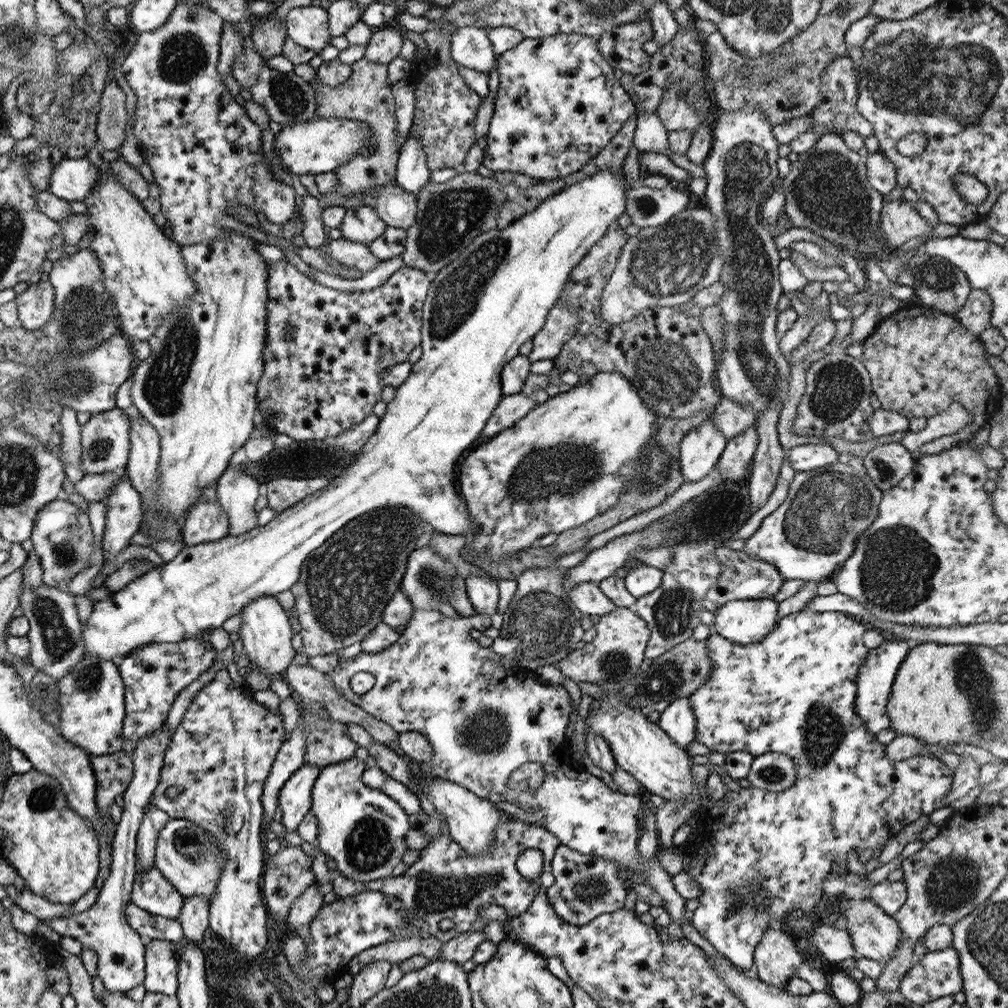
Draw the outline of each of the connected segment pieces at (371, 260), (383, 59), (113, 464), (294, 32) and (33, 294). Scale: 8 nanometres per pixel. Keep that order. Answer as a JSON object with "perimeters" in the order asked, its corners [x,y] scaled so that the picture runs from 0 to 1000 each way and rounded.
{"perimeters":[[[[342,237],[328,238],[324,244],[324,250],[340,265],[350,265],[359,272],[363,272],[376,261],[363,244]]],[[[382,28],[368,34],[361,46],[362,59],[384,64],[395,56],[399,47],[398,34],[392,28]]],[[[112,404],[110,407],[90,412],[88,417],[79,423],[79,440],[79,462],[84,464],[86,470],[106,469],[112,465],[124,463],[126,450],[128,450],[128,444],[130,444],[130,439],[128,439],[128,414],[126,414],[124,407]]],[[[301,6],[289,8],[282,16],[285,36],[295,45],[316,52],[327,44],[324,32],[325,16],[317,6]]],[[[48,279],[30,282],[24,289],[19,289],[14,299],[19,323],[29,328],[45,325],[54,302],[53,286]]]]}

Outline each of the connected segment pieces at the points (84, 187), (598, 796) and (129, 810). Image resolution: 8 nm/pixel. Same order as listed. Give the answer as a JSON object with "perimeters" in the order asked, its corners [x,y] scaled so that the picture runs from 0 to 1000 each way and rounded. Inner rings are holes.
{"perimeters":[[[[61,156],[49,174],[47,189],[66,200],[81,200],[96,180],[96,170],[85,156],[79,158]]],[[[410,605],[402,623],[394,635],[375,648],[360,648],[350,653],[337,654],[335,660],[325,668],[332,686],[348,699],[360,704],[364,710],[370,710],[382,716],[394,729],[402,726],[414,726],[426,735],[429,746],[424,757],[427,767],[439,774],[444,774],[463,782],[471,790],[486,796],[500,811],[508,814],[539,819],[549,827],[557,838],[576,847],[596,849],[610,855],[615,864],[626,867],[638,867],[642,879],[654,887],[658,901],[666,914],[673,918],[684,917],[680,911],[678,890],[674,889],[665,869],[654,858],[650,849],[637,851],[632,843],[634,815],[632,808],[636,802],[635,789],[622,789],[616,785],[602,782],[596,772],[581,766],[576,756],[566,756],[566,743],[561,731],[568,696],[564,687],[554,679],[544,680],[532,673],[515,673],[512,662],[497,661],[498,651],[486,642],[479,642],[465,632],[465,625],[480,625],[487,621],[485,611],[476,609],[465,612],[445,613],[432,605]],[[353,667],[366,667],[372,679],[362,688],[350,688],[345,676]],[[522,757],[534,757],[540,770],[530,788],[527,785],[511,789],[503,780],[505,769]]],[[[163,716],[155,726],[146,728],[139,735],[136,735],[135,742],[131,744],[131,771],[121,788],[121,810],[118,816],[115,817],[110,839],[109,860],[102,878],[97,883],[94,895],[81,906],[42,913],[58,927],[72,929],[81,938],[94,944],[97,952],[95,966],[100,972],[102,980],[107,983],[124,985],[143,971],[142,933],[126,917],[123,903],[124,898],[129,893],[131,875],[133,874],[135,828],[141,815],[142,805],[144,805],[150,788],[158,776],[163,747],[170,732],[171,726],[165,724]]]]}

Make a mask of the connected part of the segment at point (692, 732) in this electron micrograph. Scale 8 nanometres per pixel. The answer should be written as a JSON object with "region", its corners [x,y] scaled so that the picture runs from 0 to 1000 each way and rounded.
{"region":[[[671,693],[664,697],[650,718],[668,735],[668,738],[682,748],[684,738],[690,732],[690,713],[682,693]]]}

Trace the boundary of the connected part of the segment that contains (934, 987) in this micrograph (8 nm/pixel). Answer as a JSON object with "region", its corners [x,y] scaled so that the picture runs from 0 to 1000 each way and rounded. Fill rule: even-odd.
{"region":[[[945,939],[920,943],[907,951],[892,976],[892,985],[910,996],[947,986],[954,981],[951,947]]]}

